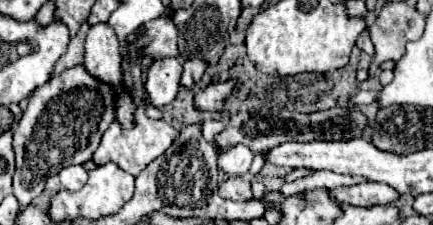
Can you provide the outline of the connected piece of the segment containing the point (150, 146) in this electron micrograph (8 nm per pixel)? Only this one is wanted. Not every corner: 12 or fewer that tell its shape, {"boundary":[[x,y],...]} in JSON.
{"boundary":[[137,108],[135,126],[107,128],[93,162],[137,176],[177,130]]}

